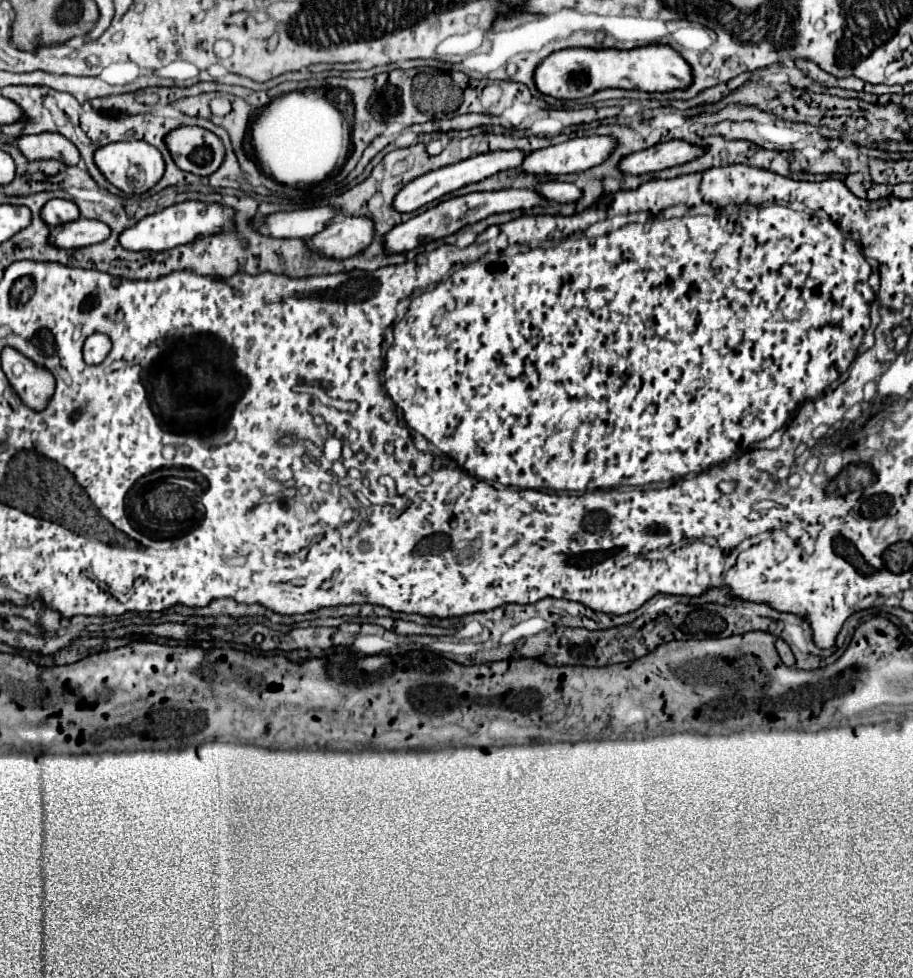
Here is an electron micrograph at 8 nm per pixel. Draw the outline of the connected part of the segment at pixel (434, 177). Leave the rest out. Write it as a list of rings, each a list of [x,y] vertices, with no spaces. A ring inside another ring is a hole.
[[[512,150],[512,152],[490,152],[490,154],[480,154],[480,156],[474,156],[474,158],[468,158],[468,160],[462,160],[462,162],[456,162],[456,164],[450,164],[450,166],[444,166],[444,168],[438,168],[438,170],[432,170],[428,174],[422,174],[418,176],[416,180],[408,182],[396,196],[394,196],[394,210],[396,212],[414,212],[418,210],[420,206],[424,204],[430,204],[438,198],[442,198],[444,194],[450,194],[466,184],[472,184],[472,182],[480,182],[500,170],[510,170],[510,168],[518,168],[522,164],[522,158],[526,154],[520,152],[520,150]]]

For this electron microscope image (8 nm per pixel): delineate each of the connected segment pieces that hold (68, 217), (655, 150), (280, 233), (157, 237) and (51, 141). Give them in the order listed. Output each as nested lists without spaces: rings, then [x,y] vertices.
[[[48,200],[42,206],[40,216],[48,226],[58,226],[58,224],[78,220],[80,212],[78,212],[78,206],[72,200]]]
[[[670,140],[670,142],[662,142],[658,146],[652,146],[652,148],[624,156],[618,162],[618,170],[622,174],[640,176],[640,174],[658,172],[658,170],[670,168],[670,166],[690,162],[698,154],[702,154],[702,150],[698,146],[692,146],[684,140]]]
[[[304,208],[292,212],[276,212],[270,216],[254,218],[252,226],[272,238],[310,238],[318,234],[338,212],[334,208]]]
[[[182,202],[182,204],[174,204],[170,208],[164,208],[156,214],[144,216],[132,228],[122,230],[120,236],[118,236],[118,242],[126,250],[134,250],[134,252],[140,252],[140,250],[156,250],[156,252],[170,250],[170,248],[180,246],[180,244],[190,244],[198,236],[218,234],[222,230],[228,230],[230,228],[230,218],[232,218],[230,208],[222,208],[218,204],[204,204],[204,202]]]
[[[36,134],[36,136],[22,136],[20,150],[28,160],[60,160],[70,166],[80,162],[78,148],[62,134]]]

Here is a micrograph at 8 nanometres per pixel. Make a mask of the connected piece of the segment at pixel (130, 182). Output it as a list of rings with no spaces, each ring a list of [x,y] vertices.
[[[138,140],[112,142],[110,146],[102,146],[102,150],[96,150],[94,154],[94,162],[100,168],[100,172],[106,176],[106,180],[126,194],[142,194],[150,190],[152,186],[158,184],[158,180],[164,176],[166,170],[162,154],[154,146]]]

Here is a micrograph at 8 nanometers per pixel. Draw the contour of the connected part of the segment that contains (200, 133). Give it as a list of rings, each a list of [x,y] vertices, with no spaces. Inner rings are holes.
[[[182,126],[166,136],[176,166],[196,176],[212,176],[224,162],[226,150],[222,140],[204,128]]]

